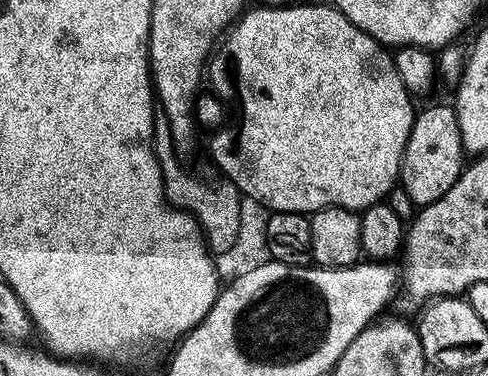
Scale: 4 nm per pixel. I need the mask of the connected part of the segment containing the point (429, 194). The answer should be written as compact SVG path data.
M452 105L449 106L429 106L426 110L418 109L413 119L413 127L407 140L407 148L401 157L401 176L399 179L400 189L411 196L414 207L424 208L431 205L439 196L451 192L451 184L459 180L462 170L467 165L467 155L463 148L463 140L459 132L459 120L457 111Z

